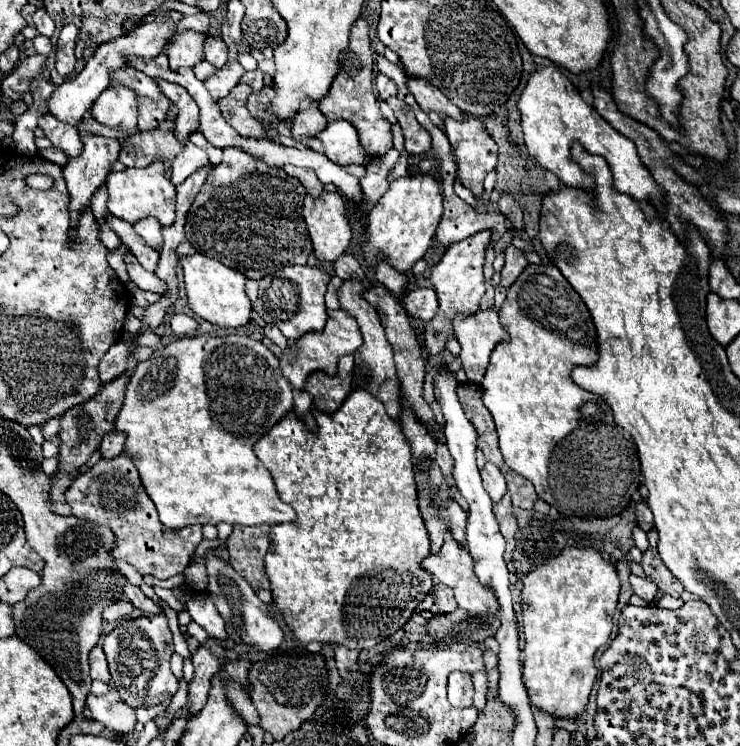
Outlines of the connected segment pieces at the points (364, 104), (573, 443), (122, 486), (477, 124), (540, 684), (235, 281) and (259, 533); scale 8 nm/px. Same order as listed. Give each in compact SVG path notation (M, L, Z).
M357 20L351 28L351 40L349 40L349 54L353 60L341 60L339 62L339 74L335 76L329 94L319 102L319 110L329 122L335 120L347 120L349 124L355 126L359 132L361 146L365 152L369 152L373 158L387 154L389 148L393 148L393 138L391 138L391 124L389 120L383 118L375 92L373 92L373 50L369 44L369 24L365 20Z
M531 264L507 290L499 318L511 338L509 342L497 344L481 386L483 402L493 414L497 426L499 448L505 464L517 474L529 478L537 496L549 506L555 506L567 518L609 518L609 514L621 514L629 506L631 494L641 484L641 466L633 438L613 422L607 402L585 392L571 380L571 370L575 366L591 366L597 362L597 332L585 302L563 278L557 266Z
M127 454L113 460L99 460L91 470L79 474L65 494L73 516L109 526L117 538L117 548L113 548L113 558L125 560L141 576L155 576L167 580L181 574L195 552L197 544L203 540L201 526L189 526L185 530L163 528L155 504L145 494L141 478Z
M467 116L465 122L457 122L453 118L445 118L445 134L453 146L455 160L457 160L457 178L459 182L473 192L473 196L483 194L483 180L487 172L491 172L497 166L497 144L493 138L485 132L485 126L479 118Z
M565 548L557 558L523 578L521 590L521 628L525 648L521 650L523 684L531 704L553 718L577 718L589 700L589 692L597 678L595 652L607 644L613 630L613 612L619 598L619 578L611 562L591 548Z
M203 254L181 256L179 262L185 276L187 304L193 310L193 314L201 316L203 320L219 328L239 328L251 320L251 300L245 294L247 278L241 272L223 266L213 258L205 258Z
M233 526L233 532L227 540L229 564L253 586L253 590L269 590L265 576L265 554L269 548L271 526Z

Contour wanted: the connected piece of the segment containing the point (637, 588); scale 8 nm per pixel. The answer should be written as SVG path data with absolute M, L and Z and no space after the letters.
M629 576L629 582L631 582L631 586L633 586L633 592L639 596L639 598L643 598L647 604L655 598L655 592L657 592L657 586L651 582L651 580L647 580L647 578L639 578L639 576Z

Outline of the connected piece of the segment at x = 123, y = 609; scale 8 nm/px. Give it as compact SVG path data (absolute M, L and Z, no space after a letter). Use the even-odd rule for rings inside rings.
M117 601L104 609L102 617L105 623L111 623L121 618L129 618L134 609L130 602Z

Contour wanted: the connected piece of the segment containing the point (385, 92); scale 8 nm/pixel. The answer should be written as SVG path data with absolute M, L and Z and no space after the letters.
M377 74L377 78L375 78L375 88L377 88L377 92L379 92L379 96L383 98L383 100L387 100L387 98L391 98L391 96L395 96L397 94L397 86L395 86L395 82L391 80L391 78L387 78L385 74Z

